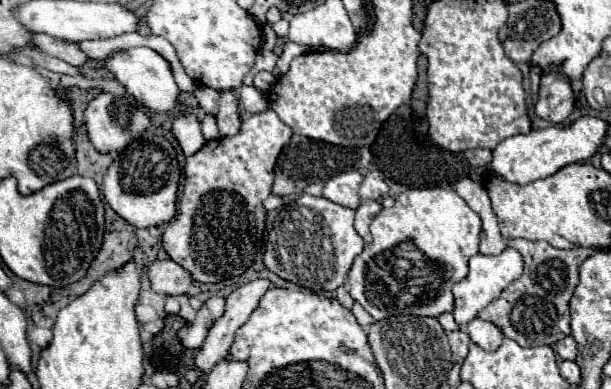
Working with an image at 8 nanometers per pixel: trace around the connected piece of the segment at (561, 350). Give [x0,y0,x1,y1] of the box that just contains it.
[555,337,577,359]

